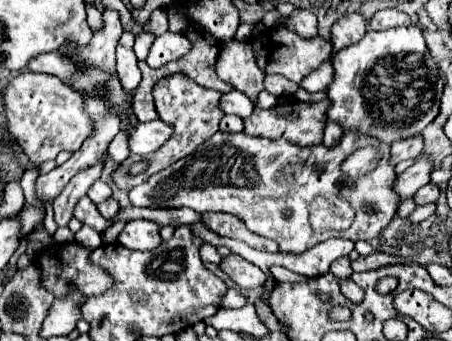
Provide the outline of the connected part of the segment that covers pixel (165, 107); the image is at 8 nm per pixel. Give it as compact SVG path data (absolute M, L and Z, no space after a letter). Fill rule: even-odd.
M174 73L168 75L164 79L160 79L154 87L154 103L156 103L156 111L160 115L162 121L174 125L174 135L172 139L158 151L154 151L152 155L146 157L130 157L130 161L126 161L126 165L120 165L120 169L112 175L112 181L120 187L130 191L134 185L140 185L142 179L146 179L152 173L158 173L160 169L168 167L170 163L188 157L190 153L194 153L206 139L210 139L216 131L218 131L218 123L224 117L224 111L218 107L222 93L216 93L214 89L204 89L202 85L196 85L196 81L184 77L184 73ZM138 161L148 161L148 169L140 175L130 175L130 167Z

